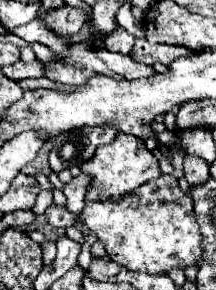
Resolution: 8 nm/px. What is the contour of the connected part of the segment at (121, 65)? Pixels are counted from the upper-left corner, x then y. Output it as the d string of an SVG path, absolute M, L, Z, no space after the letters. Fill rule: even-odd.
M101 47L100 50L98 50L98 56L106 62L106 66L108 66L114 74L118 74L118 76L122 76L122 78L126 78L126 80L150 78L150 76L156 74L156 70L154 70L152 66L140 64L140 62L132 60L130 56L110 52L110 50L106 50L104 47Z

